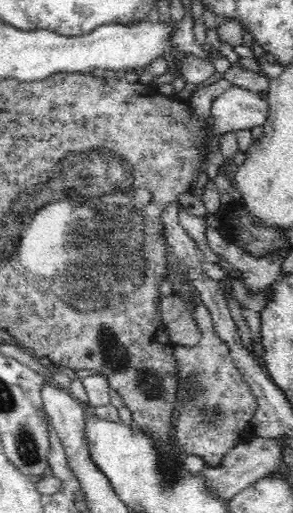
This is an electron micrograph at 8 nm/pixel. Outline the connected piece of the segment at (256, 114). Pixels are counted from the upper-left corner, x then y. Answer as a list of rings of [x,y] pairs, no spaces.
[[[232,85],[213,100],[210,114],[213,115],[215,123],[210,129],[212,137],[208,142],[208,156],[205,166],[208,180],[213,182],[224,162],[223,154],[219,148],[219,138],[227,132],[236,132],[241,129],[249,131],[251,126],[264,126],[268,120],[269,105],[268,101],[263,100],[259,93]]]

